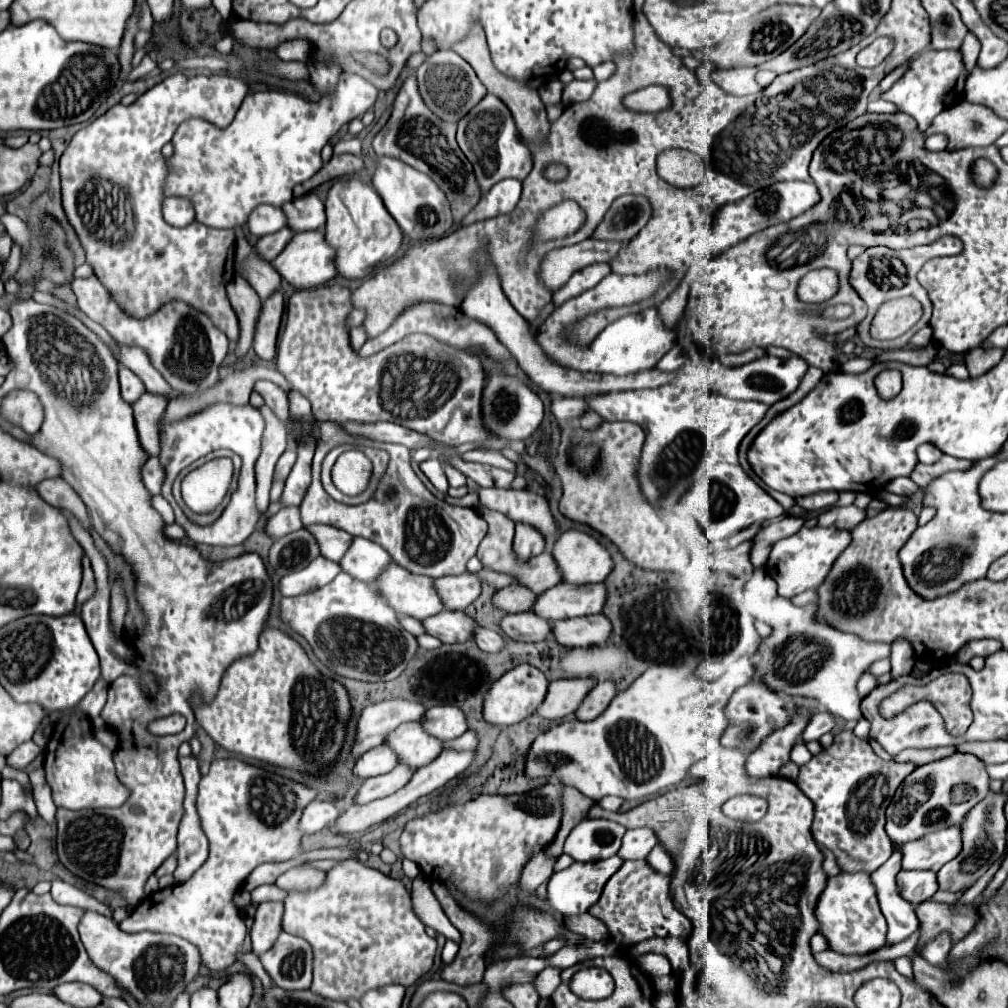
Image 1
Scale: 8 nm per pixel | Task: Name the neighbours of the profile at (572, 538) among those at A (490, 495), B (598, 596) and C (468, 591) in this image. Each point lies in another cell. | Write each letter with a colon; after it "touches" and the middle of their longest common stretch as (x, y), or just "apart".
A: touches (553, 540)
B: touches (582, 584)
C: apart

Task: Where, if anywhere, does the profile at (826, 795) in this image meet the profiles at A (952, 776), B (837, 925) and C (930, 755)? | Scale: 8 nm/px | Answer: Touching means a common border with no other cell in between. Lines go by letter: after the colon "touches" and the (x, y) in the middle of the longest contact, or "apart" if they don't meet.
A: touches (889, 804)
B: touches (856, 871)
C: touches (905, 761)

